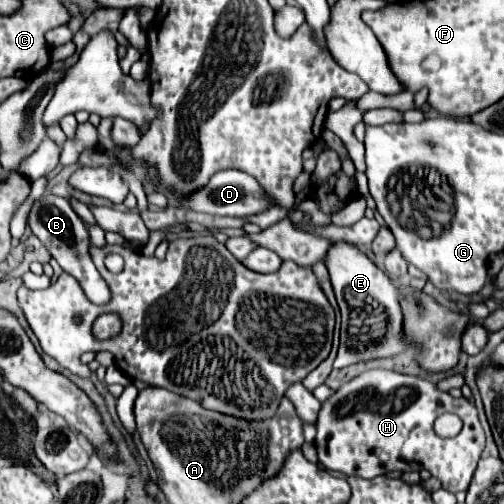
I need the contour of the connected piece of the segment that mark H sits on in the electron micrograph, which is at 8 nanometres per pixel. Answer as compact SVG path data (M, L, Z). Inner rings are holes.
M367 370L345 382L321 404L315 428L315 448L319 462L327 470L359 478L375 478L391 470L429 470L453 494L469 488L485 448L485 432L479 424L477 408L467 398L453 398L421 376L393 370ZM447 412L457 414L463 422L461 432L453 438L441 438L433 430L433 422Z

